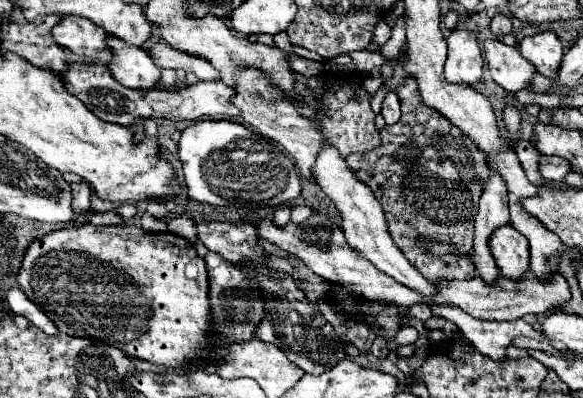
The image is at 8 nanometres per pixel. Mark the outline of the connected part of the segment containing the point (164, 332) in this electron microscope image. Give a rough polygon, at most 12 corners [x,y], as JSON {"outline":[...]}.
{"outline":[[35,239],[17,283],[65,335],[167,369],[211,347],[193,243]]}

